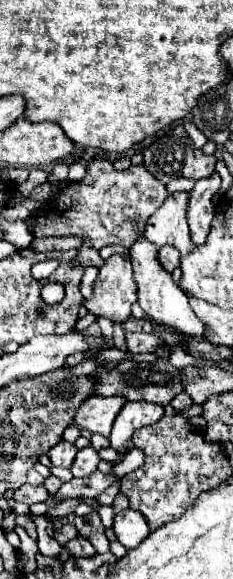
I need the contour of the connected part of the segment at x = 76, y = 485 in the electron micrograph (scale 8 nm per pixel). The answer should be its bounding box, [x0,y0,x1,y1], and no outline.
[45,472,113,504]

